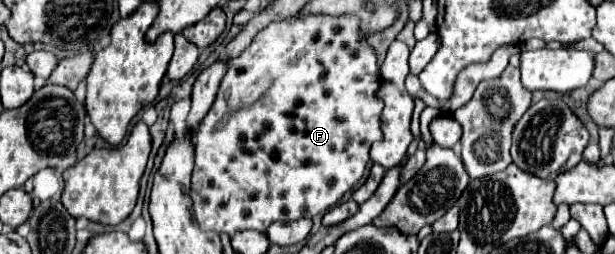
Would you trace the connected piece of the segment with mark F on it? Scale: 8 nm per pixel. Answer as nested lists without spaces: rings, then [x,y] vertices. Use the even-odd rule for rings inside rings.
[[[289,17],[285,21],[273,23],[265,27],[261,33],[255,35],[251,45],[229,65],[213,107],[205,115],[203,123],[197,127],[195,133],[195,167],[191,179],[191,199],[195,217],[199,221],[201,231],[217,231],[233,235],[237,231],[255,229],[265,231],[273,221],[295,221],[301,217],[315,217],[317,213],[329,211],[333,205],[339,203],[345,191],[353,189],[353,185],[363,177],[367,161],[369,161],[369,147],[373,141],[381,139],[381,101],[377,101],[375,91],[379,89],[379,67],[373,49],[367,43],[357,41],[357,29],[361,25],[359,17]]]

